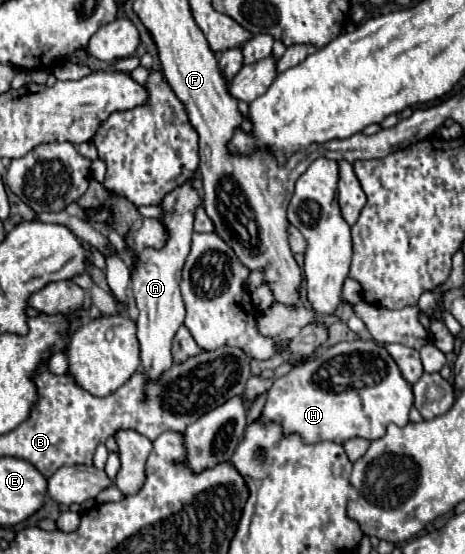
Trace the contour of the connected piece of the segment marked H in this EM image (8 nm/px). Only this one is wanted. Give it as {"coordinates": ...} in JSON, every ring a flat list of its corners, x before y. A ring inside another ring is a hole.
{"coordinates":[[355,339,351,343,337,343,325,349,325,353,319,359,305,363,301,367,293,367,287,375,277,377,271,389,267,391,267,401,263,405,259,423,261,425,277,423,285,435,299,435,307,445,319,441,345,443,347,439,353,437,373,441,387,433,389,423,405,427,409,423,411,405,413,405,411,385,401,377,401,371,389,357,389,353,373,341]]}

